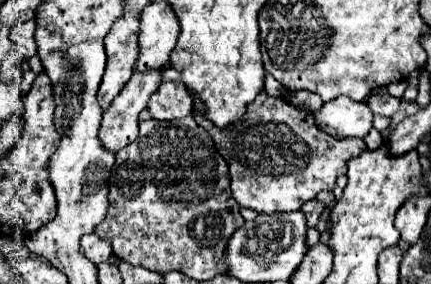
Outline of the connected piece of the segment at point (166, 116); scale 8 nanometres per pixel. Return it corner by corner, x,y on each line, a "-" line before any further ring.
163,81
157,93
151,97
151,117
159,121
173,121
193,113
193,99
181,81

